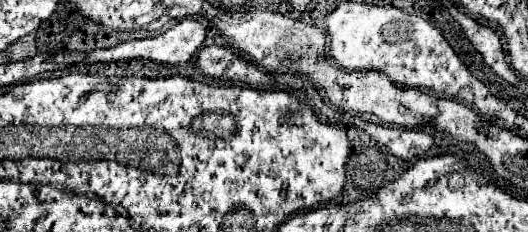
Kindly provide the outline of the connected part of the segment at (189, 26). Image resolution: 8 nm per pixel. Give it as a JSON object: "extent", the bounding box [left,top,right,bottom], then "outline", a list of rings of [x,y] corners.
{"extent":[105,19,207,63],"outline":[[[183,19],[173,29],[149,37],[149,39],[133,39],[125,41],[117,47],[109,49],[109,57],[105,61],[119,61],[119,59],[135,59],[145,57],[157,63],[187,63],[203,45],[207,35],[207,27],[197,19]]]}

